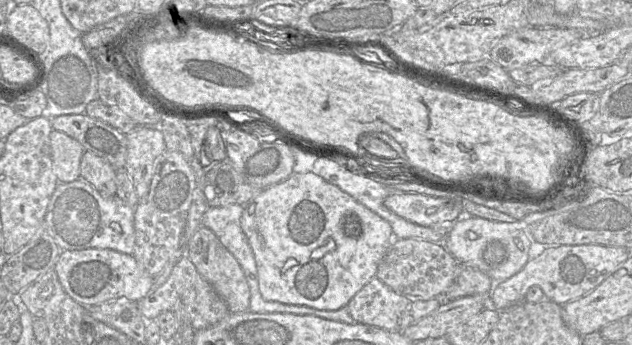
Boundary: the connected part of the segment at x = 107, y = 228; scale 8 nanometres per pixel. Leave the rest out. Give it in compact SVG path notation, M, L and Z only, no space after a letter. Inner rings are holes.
M79 178L57 185L47 207L44 228L62 251L111 249L133 255L134 210L117 196L102 196L89 182Z

